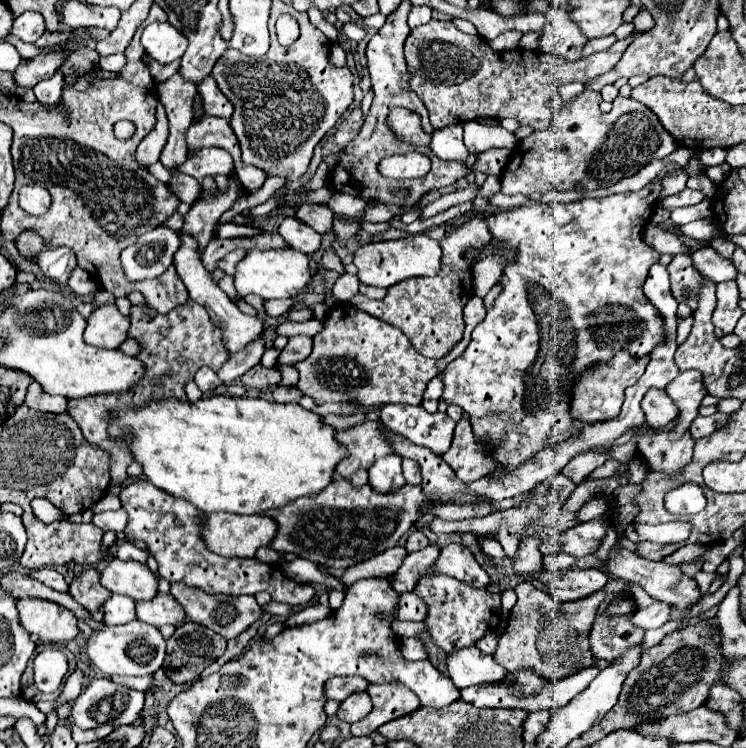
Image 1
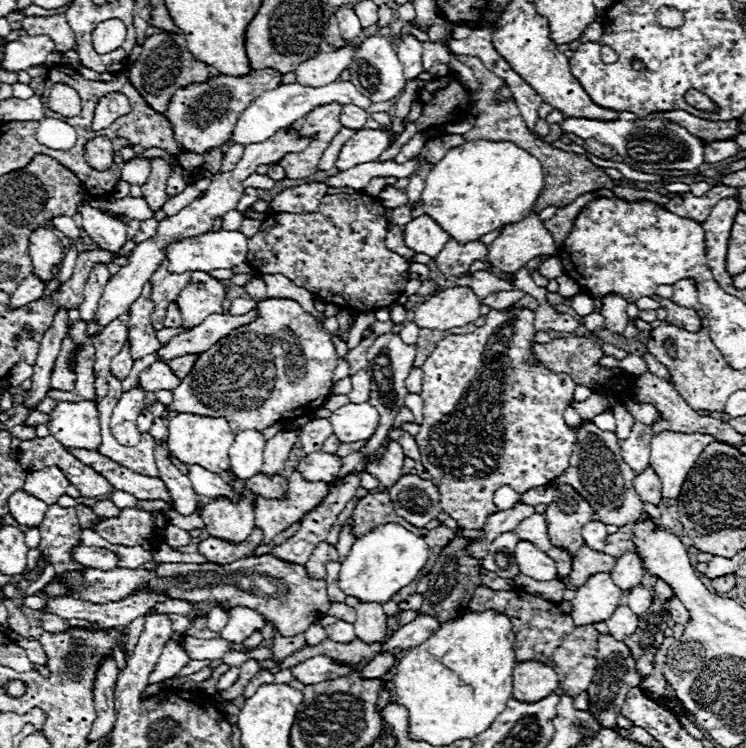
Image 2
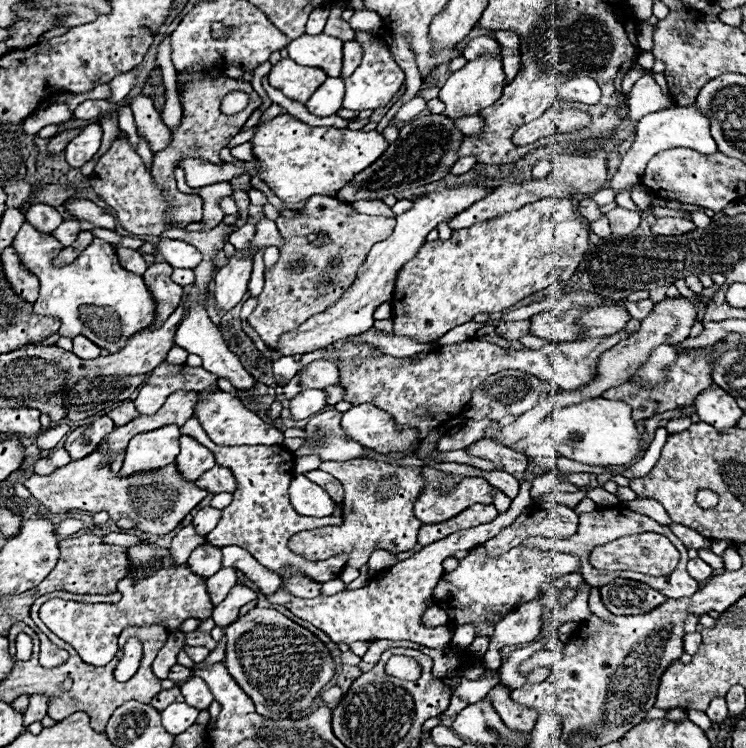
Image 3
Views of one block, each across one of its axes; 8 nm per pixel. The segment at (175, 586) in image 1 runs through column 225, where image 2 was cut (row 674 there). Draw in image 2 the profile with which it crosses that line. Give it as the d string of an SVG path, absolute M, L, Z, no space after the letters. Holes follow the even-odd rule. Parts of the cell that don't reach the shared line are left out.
M600 634L598 638L598 666L596 666L596 678L592 680L592 686L586 690L588 692L588 702L590 702L590 714L596 714L596 722L600 722L602 728L612 728L616 724L616 716L624 706L628 690L640 684L640 676L636 674L634 668L634 658L624 642L614 640L610 634Z

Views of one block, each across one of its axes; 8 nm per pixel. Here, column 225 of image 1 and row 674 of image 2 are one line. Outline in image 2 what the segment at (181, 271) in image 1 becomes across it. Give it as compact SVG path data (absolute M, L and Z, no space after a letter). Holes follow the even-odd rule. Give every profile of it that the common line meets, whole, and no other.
M314 656L314 658L308 658L308 660L292 666L292 676L298 682L302 682L304 686L324 682L324 680L330 680L336 676L346 676L348 672L350 672L348 666L336 664L326 656Z

